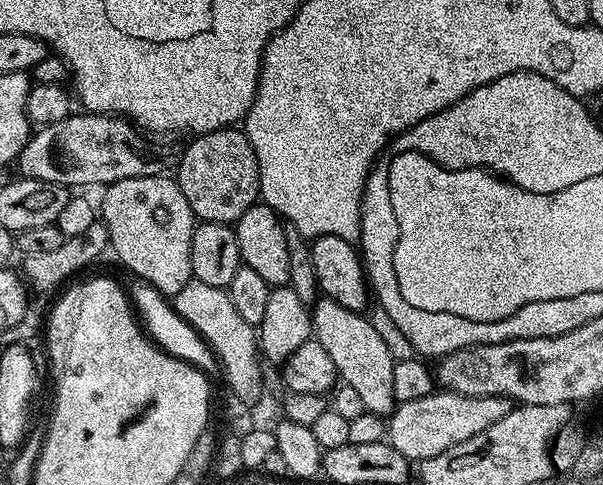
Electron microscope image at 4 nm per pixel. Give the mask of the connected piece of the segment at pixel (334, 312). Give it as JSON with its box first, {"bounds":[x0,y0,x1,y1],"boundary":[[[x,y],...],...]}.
{"bounds":[310,298,397,418],"boundary":[[[327,298],[317,299],[310,311],[314,338],[322,342],[326,354],[330,354],[337,377],[343,383],[354,386],[354,391],[362,397],[365,412],[385,418],[391,416],[397,405],[393,385],[397,361],[392,358],[383,334],[367,320],[367,315],[346,310],[346,306],[338,306],[338,302]]]}

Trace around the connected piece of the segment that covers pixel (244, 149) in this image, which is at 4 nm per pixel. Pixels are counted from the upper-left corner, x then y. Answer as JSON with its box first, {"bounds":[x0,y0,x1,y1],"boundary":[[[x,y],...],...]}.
{"bounds":[174,126,260,225],"boundary":[[[236,126],[201,132],[189,140],[192,141],[180,156],[174,179],[186,202],[190,202],[193,217],[210,224],[235,225],[260,195],[260,171],[254,146],[250,146],[248,135]]]}

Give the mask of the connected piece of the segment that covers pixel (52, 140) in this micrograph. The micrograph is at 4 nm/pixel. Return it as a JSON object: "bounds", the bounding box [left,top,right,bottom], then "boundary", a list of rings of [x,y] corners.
{"bounds":[15,112,165,186],"boundary":[[[84,112],[70,115],[62,122],[37,127],[16,157],[15,167],[20,167],[19,175],[25,180],[41,180],[65,186],[107,186],[126,178],[161,175],[165,171],[162,161],[139,156],[124,141],[124,124],[126,125],[125,117],[119,114]]]}

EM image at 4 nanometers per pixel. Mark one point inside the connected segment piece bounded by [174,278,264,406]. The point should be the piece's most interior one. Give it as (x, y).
(234, 342)

